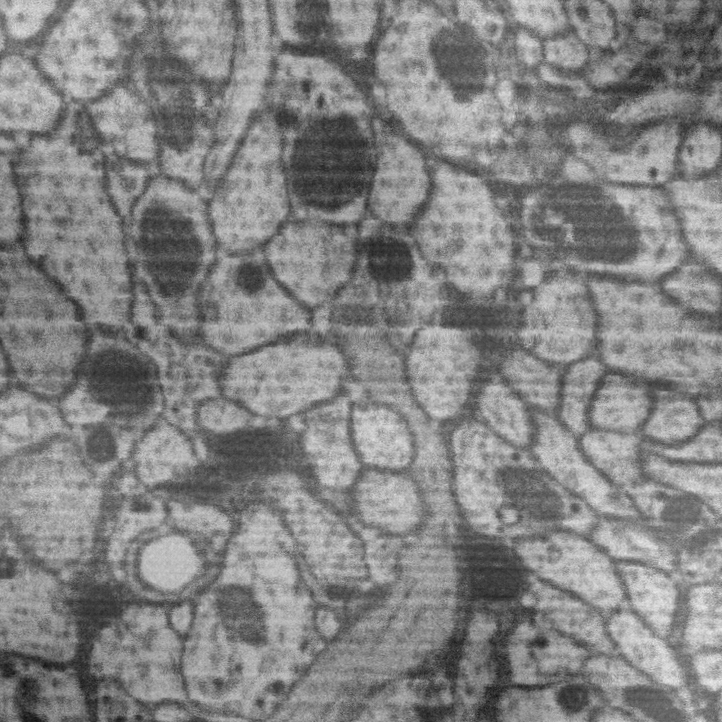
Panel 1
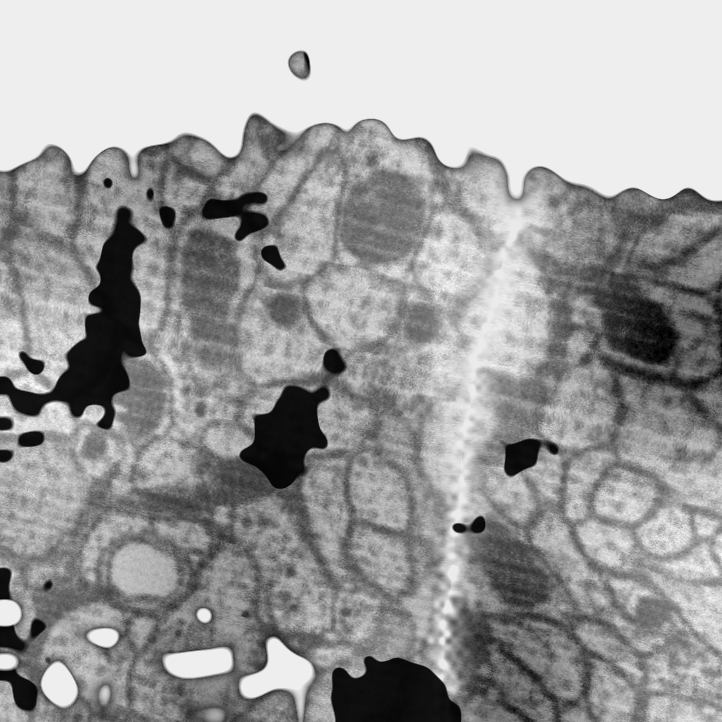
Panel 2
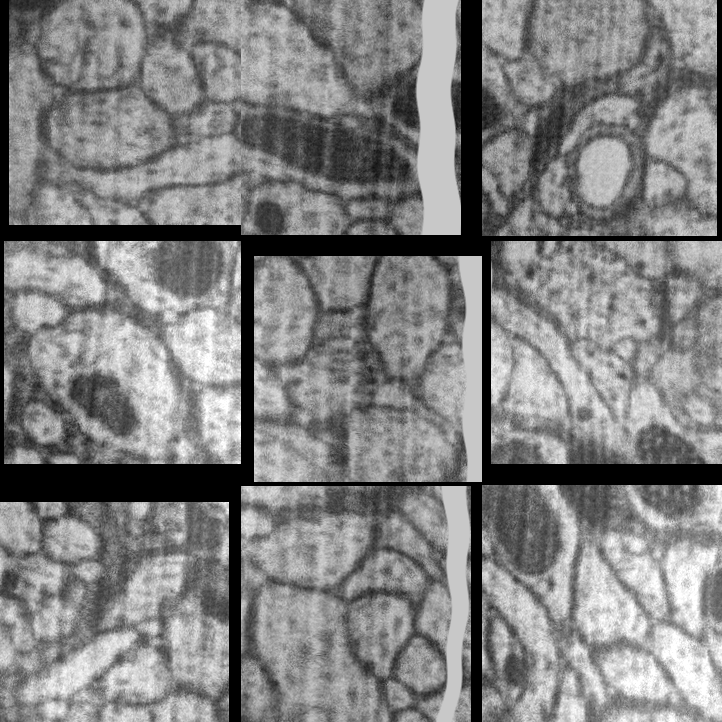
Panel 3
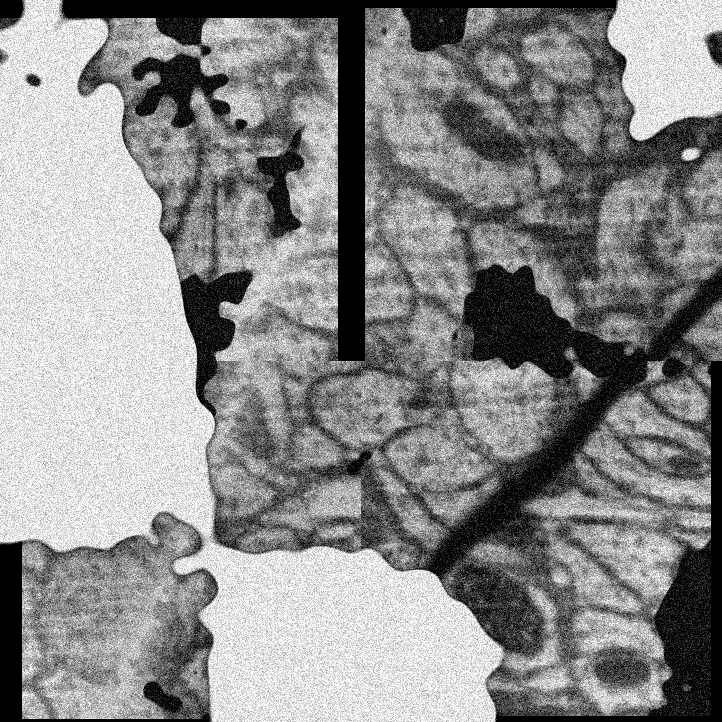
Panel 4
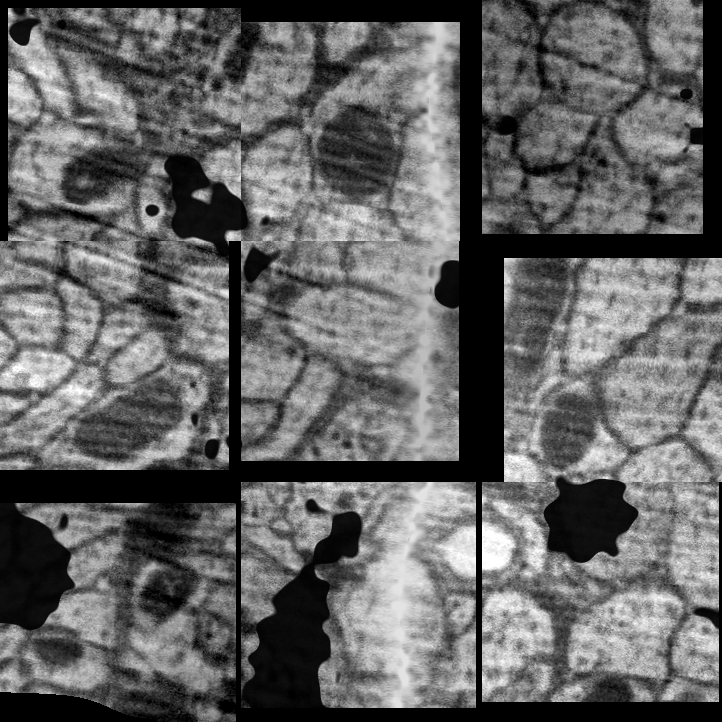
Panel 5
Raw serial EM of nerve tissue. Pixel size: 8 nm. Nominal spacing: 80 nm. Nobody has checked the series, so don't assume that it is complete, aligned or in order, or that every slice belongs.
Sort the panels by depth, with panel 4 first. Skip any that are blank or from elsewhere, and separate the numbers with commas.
4, 3, 5, 2, 1

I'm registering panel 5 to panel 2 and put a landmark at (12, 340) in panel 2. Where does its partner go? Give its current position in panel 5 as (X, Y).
(711, 411)

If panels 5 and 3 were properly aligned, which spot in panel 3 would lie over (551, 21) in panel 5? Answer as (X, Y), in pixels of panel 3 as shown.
(58, 77)

